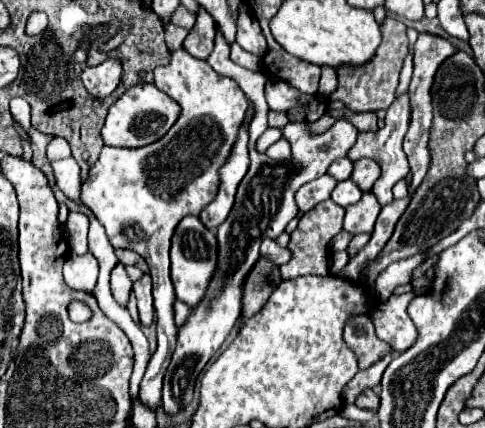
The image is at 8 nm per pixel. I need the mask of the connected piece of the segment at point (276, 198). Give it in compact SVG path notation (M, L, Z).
M216 24L216 46L212 54L208 56L208 64L224 76L230 76L238 82L238 86L244 90L244 94L254 102L254 118L249 126L248 151L250 157L250 168L246 172L246 178L238 186L236 202L226 218L226 222L218 228L218 264L216 274L212 274L212 282L208 284L208 294L204 294L204 302L200 306L194 306L188 320L178 328L178 342L176 350L172 354L172 362L168 364L168 374L164 376L164 390L162 390L162 404L166 412L176 412L184 404L192 400L194 384L202 368L208 364L208 360L214 356L214 352L222 346L226 336L230 334L236 318L242 310L242 290L248 274L252 272L252 266L256 266L260 258L260 244L264 238L278 238L286 224L298 214L298 206L294 202L296 190L326 174L328 166L336 160L346 156L346 152L356 142L358 129L350 122L340 119L332 124L330 130L324 134L312 136L306 132L306 122L297 121L288 123L282 130L292 149L292 160L290 168L278 168L278 164L256 150L256 142L262 133L268 128L268 104L265 99L266 78L260 72L246 70L242 66L230 60L230 44L226 42L220 26Z

